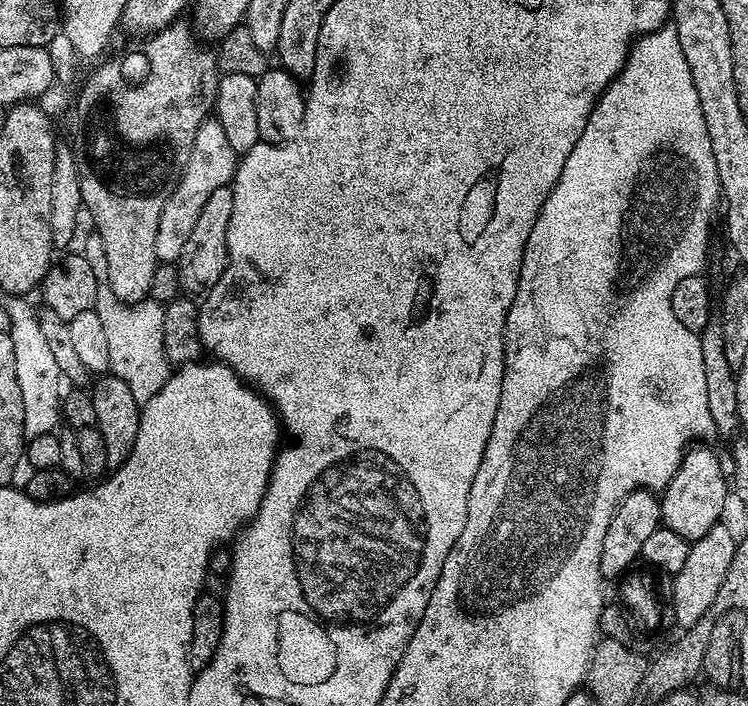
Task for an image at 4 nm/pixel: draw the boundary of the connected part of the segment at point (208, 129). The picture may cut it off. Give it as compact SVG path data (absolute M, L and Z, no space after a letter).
M209 118L198 126L194 134L194 142L190 150L190 158L186 162L184 171L180 173L180 180L172 192L172 197L166 202L162 210L162 218L158 222L158 234L156 235L156 258L160 262L176 262L182 254L182 246L194 227L194 222L202 213L207 198L219 187L231 185L236 175L238 153L234 146L226 139L222 131L220 121Z

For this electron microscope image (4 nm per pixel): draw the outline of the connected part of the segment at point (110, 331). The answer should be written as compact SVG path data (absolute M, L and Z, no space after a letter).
M92 234L82 248L82 255L94 270L94 278L98 282L95 312L102 322L102 331L106 334L107 353L110 354L108 372L122 378L126 386L130 386L130 394L134 394L137 402L154 398L158 390L168 381L170 365L166 358L166 350L162 342L162 322L164 321L164 305L157 300L145 298L134 304L125 304L110 290L108 285L108 267L106 266L106 250L99 236Z

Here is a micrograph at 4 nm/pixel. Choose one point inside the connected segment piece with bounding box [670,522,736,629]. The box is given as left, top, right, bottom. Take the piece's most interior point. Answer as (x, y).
(694, 588)

